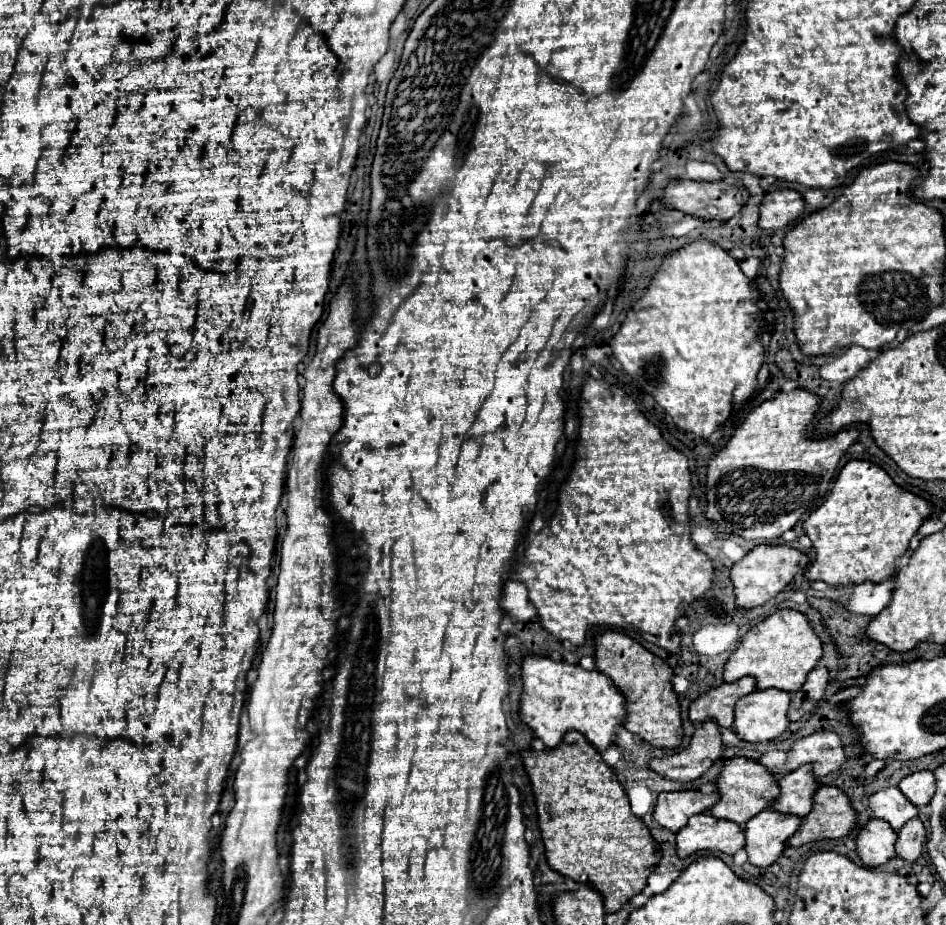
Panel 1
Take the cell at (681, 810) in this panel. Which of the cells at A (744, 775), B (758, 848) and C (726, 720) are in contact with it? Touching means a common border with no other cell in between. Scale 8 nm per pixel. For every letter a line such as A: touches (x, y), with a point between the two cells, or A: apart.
A: touches (716, 801)
B: apart
C: apart

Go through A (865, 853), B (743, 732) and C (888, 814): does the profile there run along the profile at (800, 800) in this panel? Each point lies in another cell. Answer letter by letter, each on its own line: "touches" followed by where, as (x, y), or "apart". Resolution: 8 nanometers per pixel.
A: apart
B: apart
C: apart

